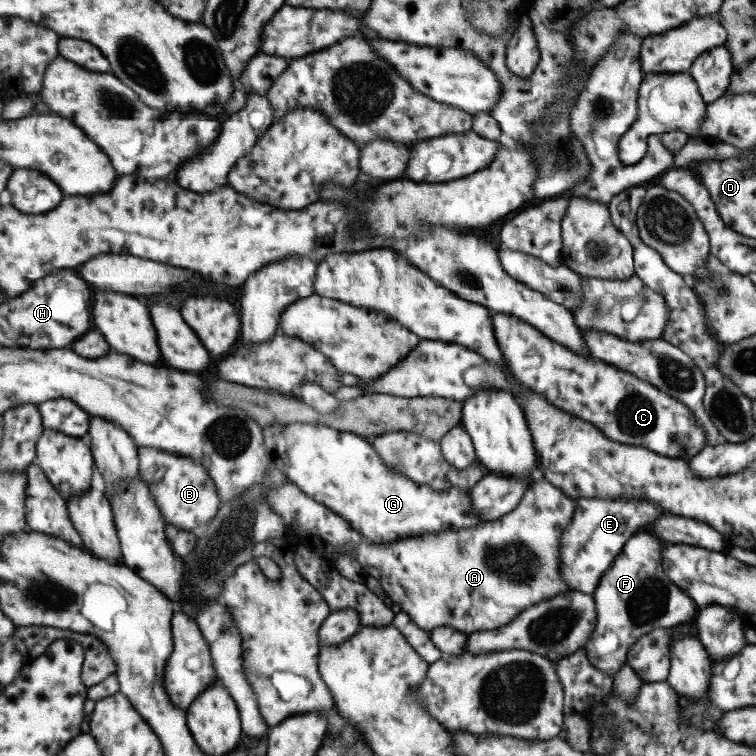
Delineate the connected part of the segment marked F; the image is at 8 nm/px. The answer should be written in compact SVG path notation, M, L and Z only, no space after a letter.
M645 530L631 535L622 546L621 552L613 559L613 563L602 575L592 592L596 617L594 627L584 648L588 663L599 672L613 677L626 662L627 649L641 635L653 629L669 629L671 626L692 621L698 607L690 595L679 590L661 569L660 548L664 542Z

